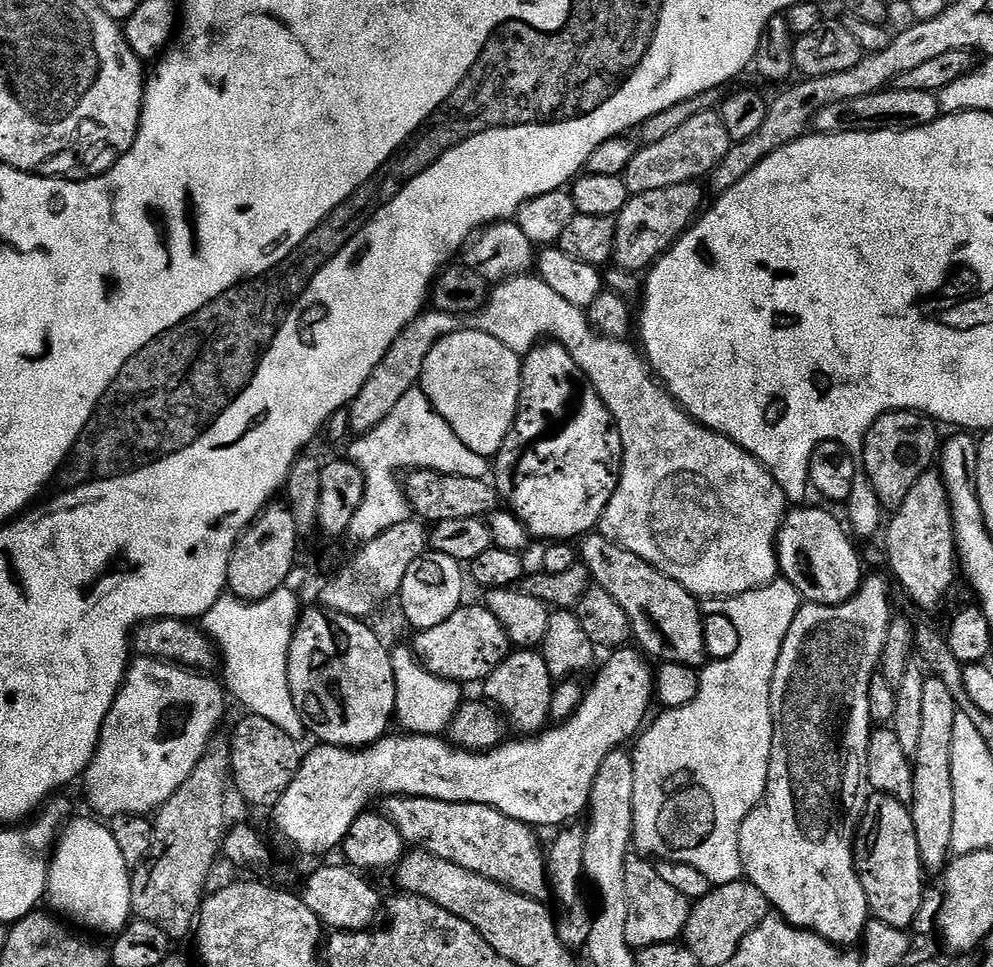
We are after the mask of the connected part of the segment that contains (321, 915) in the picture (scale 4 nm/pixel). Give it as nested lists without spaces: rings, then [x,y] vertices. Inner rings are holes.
[[[328,864],[325,868],[314,869],[304,884],[302,899],[306,906],[310,906],[310,910],[314,910],[325,929],[332,932],[367,932],[381,919],[382,900],[380,904],[380,896],[372,889],[368,881],[371,879],[367,875],[351,866],[340,864]]]

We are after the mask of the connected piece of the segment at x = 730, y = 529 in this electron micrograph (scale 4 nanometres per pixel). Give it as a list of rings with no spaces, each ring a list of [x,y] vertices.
[[[539,275],[509,276],[491,289],[483,309],[467,317],[467,327],[498,338],[521,358],[545,338],[561,344],[578,362],[582,374],[592,383],[610,410],[622,434],[624,465],[620,485],[614,490],[598,525],[599,535],[638,554],[652,568],[674,578],[691,596],[727,598],[746,594],[777,579],[780,563],[776,561],[776,536],[786,515],[784,492],[774,482],[764,465],[730,438],[699,424],[681,408],[668,389],[656,379],[647,360],[631,348],[628,340],[611,340],[600,335],[588,321],[588,313],[570,306],[555,290],[550,290]]]

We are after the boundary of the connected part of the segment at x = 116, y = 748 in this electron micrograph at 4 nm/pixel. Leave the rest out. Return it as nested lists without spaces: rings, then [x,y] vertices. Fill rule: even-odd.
[[[136,658],[129,663],[124,686],[116,696],[110,714],[106,714],[106,722],[100,731],[100,745],[82,777],[88,804],[97,812],[93,812],[97,817],[155,813],[172,797],[174,790],[190,778],[190,770],[198,766],[209,742],[217,735],[216,727],[224,716],[226,692],[212,678],[208,674],[181,668],[178,664],[167,664],[164,660]]]

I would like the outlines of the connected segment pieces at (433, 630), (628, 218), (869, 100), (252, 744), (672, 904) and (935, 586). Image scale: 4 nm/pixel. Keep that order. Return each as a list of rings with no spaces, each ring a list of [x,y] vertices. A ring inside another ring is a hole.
[[[461,606],[450,614],[441,625],[417,631],[414,651],[420,665],[430,674],[443,680],[454,680],[461,686],[484,681],[492,671],[507,658],[510,641],[502,622],[490,614],[486,606],[468,608]]]
[[[693,182],[666,186],[666,190],[646,190],[637,196],[629,195],[626,206],[615,217],[615,254],[612,259],[615,267],[639,273],[663,256],[705,207],[704,192],[700,187],[699,183]]]
[[[891,90],[866,94],[866,98],[854,98],[850,102],[834,102],[834,106],[826,106],[811,122],[811,127],[821,136],[830,134],[846,134],[850,130],[858,132],[881,132],[887,128],[903,130],[905,128],[921,128],[939,120],[942,113],[940,102],[935,92],[922,90]]]
[[[245,715],[245,720],[236,724],[236,729],[230,735],[232,746],[232,766],[230,780],[240,791],[240,796],[248,804],[256,808],[271,810],[277,802],[286,794],[286,786],[294,782],[294,774],[300,769],[302,752],[299,752],[297,741],[292,740],[286,731],[280,730],[272,722],[265,718]]]
[[[640,854],[629,855],[626,862],[626,890],[630,902],[630,918],[626,918],[626,942],[632,949],[671,944],[683,937],[693,901],[688,900],[686,894],[678,894],[674,886],[669,886],[662,874],[658,874],[656,864],[651,859]]]
[[[939,471],[922,474],[914,482],[906,502],[894,509],[891,516],[892,521],[887,521],[883,533],[882,548],[887,553],[887,567],[896,575],[896,584],[920,610],[942,603],[956,576],[958,580],[958,557],[952,503]]]

